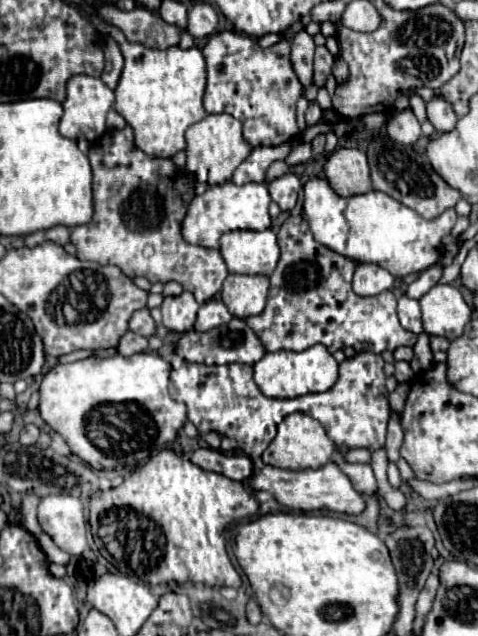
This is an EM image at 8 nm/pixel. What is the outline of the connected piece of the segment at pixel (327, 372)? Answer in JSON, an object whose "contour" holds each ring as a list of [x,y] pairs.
{"contour":[[[314,345],[306,351],[274,351],[266,353],[264,359],[260,359],[254,365],[254,381],[260,387],[260,391],[266,397],[276,397],[276,399],[292,399],[300,397],[306,393],[320,393],[328,391],[338,379],[338,363],[334,357],[328,353],[324,345]]]}

